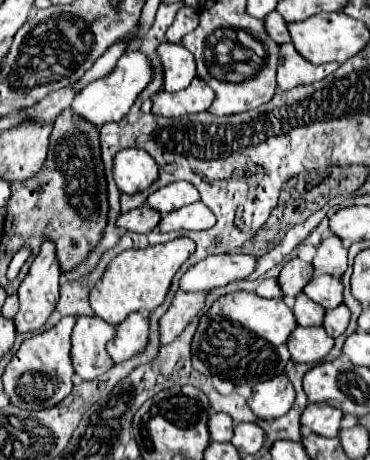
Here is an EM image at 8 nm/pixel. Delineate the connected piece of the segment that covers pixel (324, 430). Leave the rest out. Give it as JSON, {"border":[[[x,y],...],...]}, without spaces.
{"border":[[[308,404],[300,416],[300,424],[318,436],[336,438],[340,432],[342,412],[330,404]]]}

